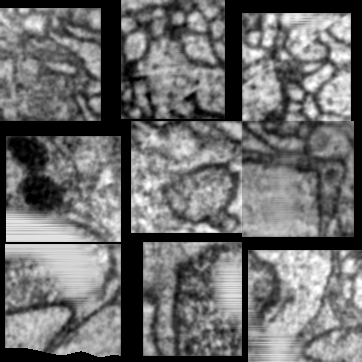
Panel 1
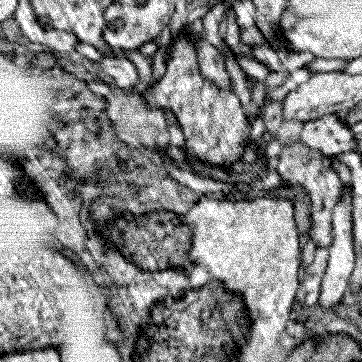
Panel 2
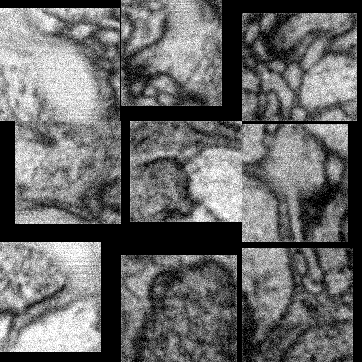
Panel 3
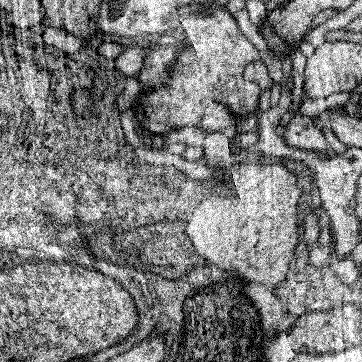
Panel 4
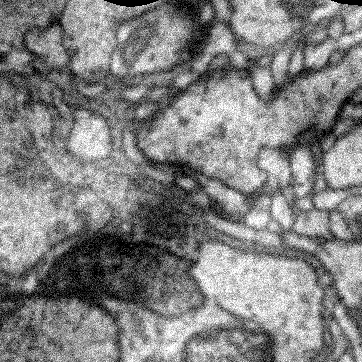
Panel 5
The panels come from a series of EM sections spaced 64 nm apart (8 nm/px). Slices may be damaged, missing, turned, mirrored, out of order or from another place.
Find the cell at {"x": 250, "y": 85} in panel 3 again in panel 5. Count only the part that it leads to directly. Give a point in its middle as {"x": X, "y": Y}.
{"x": 279, "y": 170}

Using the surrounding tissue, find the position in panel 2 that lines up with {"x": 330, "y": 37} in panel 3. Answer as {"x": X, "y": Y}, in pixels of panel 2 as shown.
{"x": 343, "y": 54}

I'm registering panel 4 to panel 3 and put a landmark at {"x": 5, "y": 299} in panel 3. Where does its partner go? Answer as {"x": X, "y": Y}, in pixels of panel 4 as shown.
{"x": 66, "y": 352}

